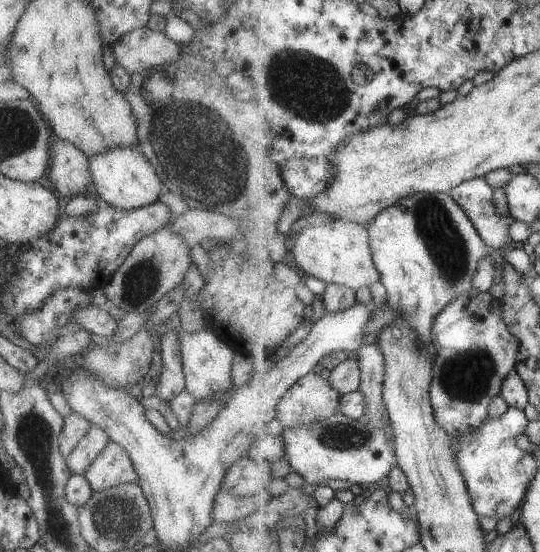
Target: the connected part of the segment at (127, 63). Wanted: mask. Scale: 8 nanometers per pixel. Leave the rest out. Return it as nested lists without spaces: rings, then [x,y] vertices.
[[[134,28],[111,45],[115,62],[128,73],[138,73],[150,67],[176,63],[183,54],[178,43],[170,41],[163,32],[149,28]]]

